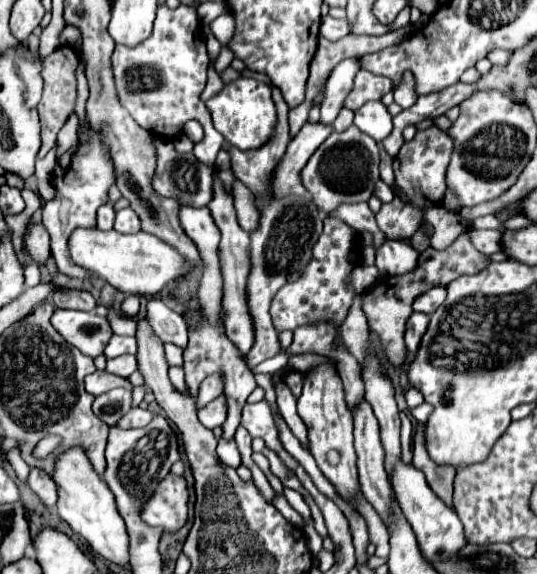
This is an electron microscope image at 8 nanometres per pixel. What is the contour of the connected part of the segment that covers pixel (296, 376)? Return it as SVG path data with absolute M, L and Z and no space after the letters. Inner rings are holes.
M290 370L290 374L286 374L284 382L286 382L286 386L288 386L290 390L292 390L294 398L298 398L298 396L300 396L300 392L302 392L302 382L304 382L304 374L302 374L302 372L296 372L296 370Z

